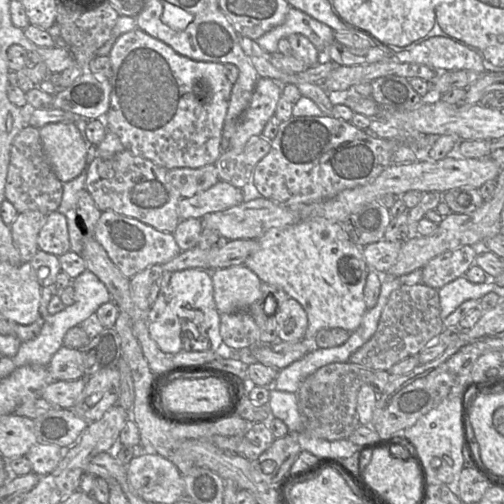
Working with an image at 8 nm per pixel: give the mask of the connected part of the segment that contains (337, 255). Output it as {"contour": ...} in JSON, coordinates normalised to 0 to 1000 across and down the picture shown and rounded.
{"contour":[[[623,431],[563,450],[540,452],[512,472],[514,494],[486,522],[522,562],[558,569],[589,595],[611,629],[603,673],[621,681],[637,653],[704,657],[728,619],[722,569],[732,534],[720,492],[704,484],[673,440]]]}

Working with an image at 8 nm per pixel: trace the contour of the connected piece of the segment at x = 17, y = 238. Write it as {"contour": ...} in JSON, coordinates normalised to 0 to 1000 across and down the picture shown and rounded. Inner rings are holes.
{"contour":[[[77,419],[38,423],[20,448],[26,482],[34,492],[44,520],[58,520],[77,496],[73,472],[93,427]]]}

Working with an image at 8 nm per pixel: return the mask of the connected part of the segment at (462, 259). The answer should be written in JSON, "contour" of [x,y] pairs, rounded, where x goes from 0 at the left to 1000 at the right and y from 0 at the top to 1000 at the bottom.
{"contour":[[[938,486],[885,498],[855,514],[837,532],[837,562],[869,575],[921,548],[940,524],[944,508],[946,498]]]}

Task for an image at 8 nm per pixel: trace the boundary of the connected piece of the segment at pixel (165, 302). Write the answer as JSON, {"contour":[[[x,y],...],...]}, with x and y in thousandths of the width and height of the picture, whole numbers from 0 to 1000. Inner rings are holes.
{"contour":[[[375,532],[325,540],[317,575],[294,621],[294,655],[300,671],[329,702],[367,696],[429,696],[442,675],[437,665],[437,621],[425,595],[419,538]]]}

